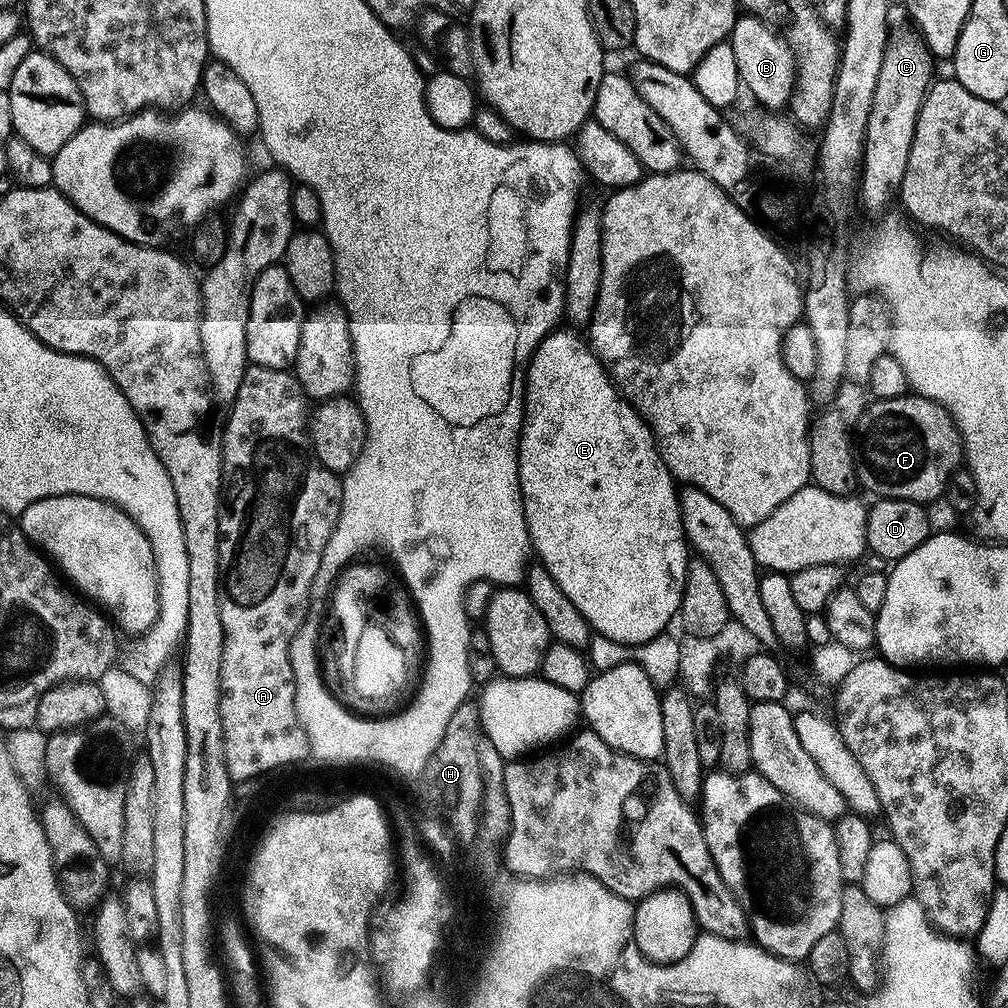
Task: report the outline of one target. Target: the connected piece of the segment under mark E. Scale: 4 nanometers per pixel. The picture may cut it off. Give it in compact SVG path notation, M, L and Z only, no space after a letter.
M553 330L544 337L543 342L536 348L536 353L532 356L532 362L528 365L526 373L526 395L524 396L524 426L520 429L520 453L518 454L518 470L520 471L520 496L524 499L524 517L526 518L526 526L528 527L528 538L531 547L538 555L539 563L544 565L545 570L552 575L554 582L558 582L558 586L566 594L566 598L570 598L570 602L574 602L574 606L578 606L578 610L588 619L588 627L593 633L610 638L614 642L622 642L623 644L644 644L647 640L653 640L655 636L661 635L665 631L664 628L668 623L677 619L680 611L680 603L682 602L682 594L684 593L684 583L686 582L686 570L690 559L690 545L684 534L685 517L680 516L680 500L676 497L677 481L674 479L664 459L660 456L660 449L656 442L656 437L652 435L652 431L645 424L644 419L633 410L632 405L628 403L620 394L619 388L612 382L611 376L604 368L604 364L597 358L595 352L592 351L589 341L579 336L579 331L568 330L572 332L560 332L561 330Z

